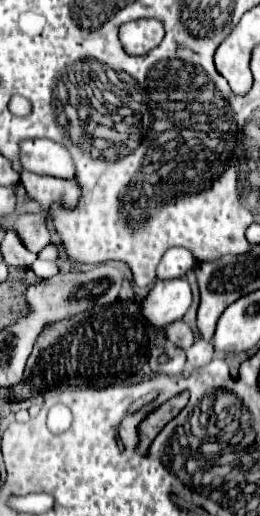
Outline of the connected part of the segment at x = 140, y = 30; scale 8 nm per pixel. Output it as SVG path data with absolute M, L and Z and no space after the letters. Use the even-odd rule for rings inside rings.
M135 19L119 29L119 41L129 55L145 55L163 39L163 25L157 19Z

